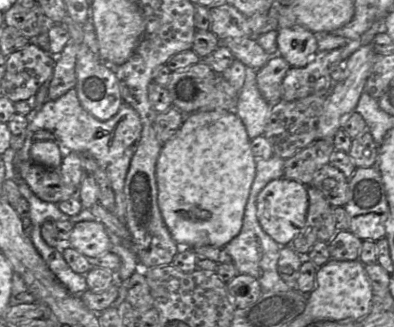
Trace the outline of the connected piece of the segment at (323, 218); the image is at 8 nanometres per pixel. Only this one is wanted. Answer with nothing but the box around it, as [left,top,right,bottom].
[290,186,337,257]

